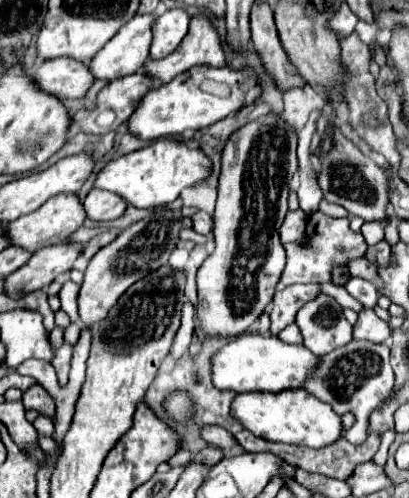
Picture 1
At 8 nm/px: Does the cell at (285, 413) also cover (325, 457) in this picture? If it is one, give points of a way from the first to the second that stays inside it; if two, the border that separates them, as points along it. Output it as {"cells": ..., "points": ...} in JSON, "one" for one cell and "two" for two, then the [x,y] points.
{"cells":"two","points":[[251,432],[267,441],[284,443],[285,445],[307,446],[308,448],[315,449],[329,446],[332,442],[336,442],[336,440],[342,437]]}

